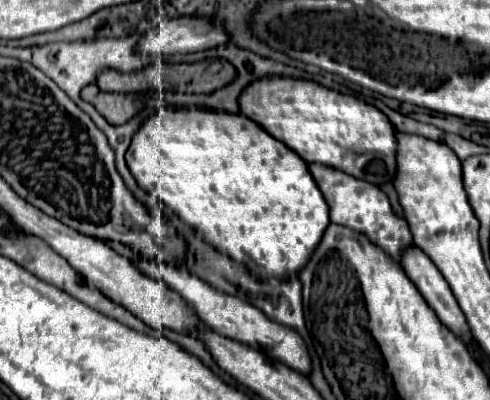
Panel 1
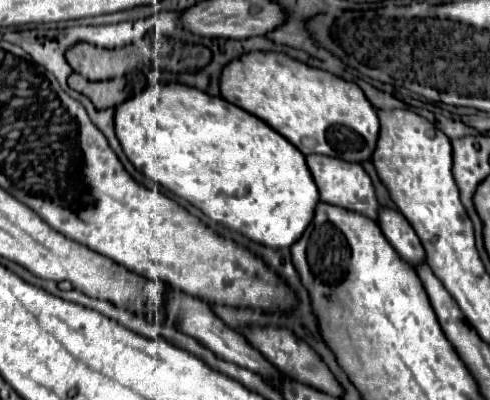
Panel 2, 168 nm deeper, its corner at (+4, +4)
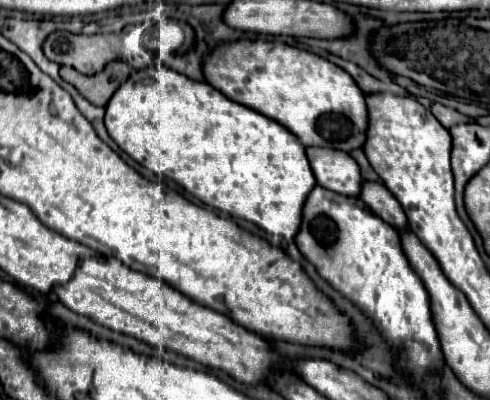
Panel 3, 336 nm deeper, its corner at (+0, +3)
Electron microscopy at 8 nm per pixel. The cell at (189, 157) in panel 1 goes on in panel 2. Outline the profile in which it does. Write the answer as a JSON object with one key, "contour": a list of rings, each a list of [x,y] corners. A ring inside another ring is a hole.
{"contour":[[[169,82],[147,86],[137,96],[125,100],[125,104],[115,108],[113,118],[117,138],[121,140],[123,152],[131,164],[147,178],[203,210],[211,220],[223,222],[247,238],[271,248],[291,246],[313,220],[319,200],[305,156],[279,132],[239,106],[229,104],[219,96],[209,96],[197,88]]]}

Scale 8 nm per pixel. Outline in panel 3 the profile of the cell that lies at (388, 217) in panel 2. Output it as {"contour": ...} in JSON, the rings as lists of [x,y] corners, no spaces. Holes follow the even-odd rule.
{"contour":[[[365,181],[365,197],[361,197],[361,201],[375,215],[379,215],[385,223],[395,227],[397,231],[407,231],[409,229],[409,221],[407,221],[407,217],[405,217],[405,213],[401,209],[399,201],[381,183]]]}

